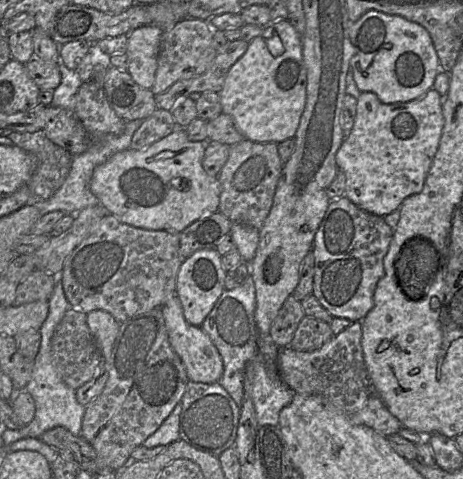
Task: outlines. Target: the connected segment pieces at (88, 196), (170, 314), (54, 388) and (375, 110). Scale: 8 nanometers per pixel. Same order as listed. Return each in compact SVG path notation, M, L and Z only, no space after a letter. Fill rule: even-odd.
M142 119L126 121L124 131L120 135L107 135L94 141L85 152L74 155L70 171L62 186L49 199L35 205L41 216L54 211L62 211L66 215L73 216L87 207L99 204L89 187L95 168L107 161L112 155L129 149L133 135L143 121Z
M176 295L171 297L160 309L170 345L183 363L187 379L207 384L218 382L223 374L223 361L209 336L201 327L193 326L186 321L181 303Z
M58 275L58 277L55 277L55 286L49 299L48 315L39 330L41 341L39 351L34 359L32 375L25 387L25 391L32 396L35 402L35 415L29 424L22 426L18 430L1 428L4 446L9 446L23 438L39 438L46 431L58 426L66 428L74 436L81 435L82 421L86 407L77 401L76 391L67 386L58 375L53 365L51 353L51 338L55 328L69 307L60 281L60 275Z
M434 89L419 99L394 104L384 104L374 93L362 92L357 98L357 114L351 133L336 154L337 167L346 177L345 197L359 209L381 217L398 210L406 198L423 190L443 127L442 96Z

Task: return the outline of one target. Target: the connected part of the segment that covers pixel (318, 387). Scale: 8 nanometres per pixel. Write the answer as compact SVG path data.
M354 322L317 350L305 352L291 347L280 348L279 375L295 393L324 398L355 424L367 426L385 437L398 434L403 428L401 423L390 413L368 377L361 339L362 324Z

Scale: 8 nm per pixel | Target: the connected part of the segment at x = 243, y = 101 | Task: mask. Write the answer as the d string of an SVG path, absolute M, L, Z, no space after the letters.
M287 21L271 22L261 35L248 43L245 53L229 69L219 92L222 112L229 115L244 136L258 143L279 144L295 137L307 99L307 72L303 60L302 36Z

